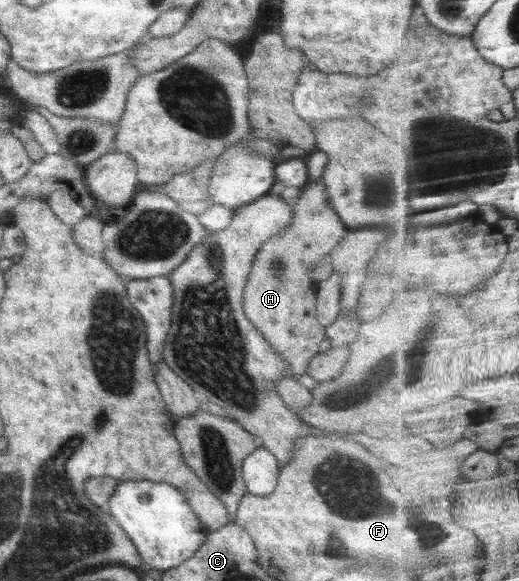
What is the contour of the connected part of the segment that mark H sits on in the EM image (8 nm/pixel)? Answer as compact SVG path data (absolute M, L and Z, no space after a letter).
M322 178L308 181L301 189L299 199L292 205L291 224L260 248L244 290L244 314L260 330L272 349L284 358L294 375L307 374L310 359L320 354L321 342L325 340L325 328L316 319L320 276L317 273L310 275L309 270L314 270L318 262L334 250L348 229L327 198Z

